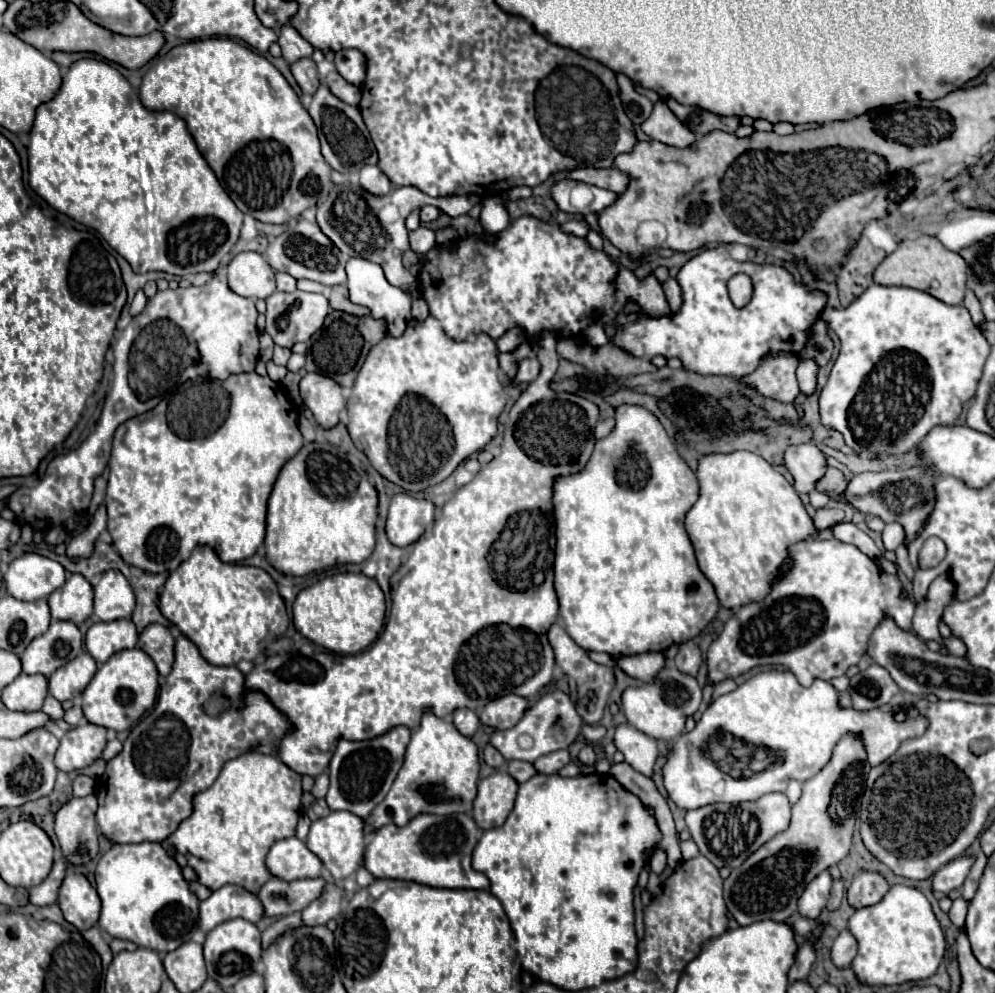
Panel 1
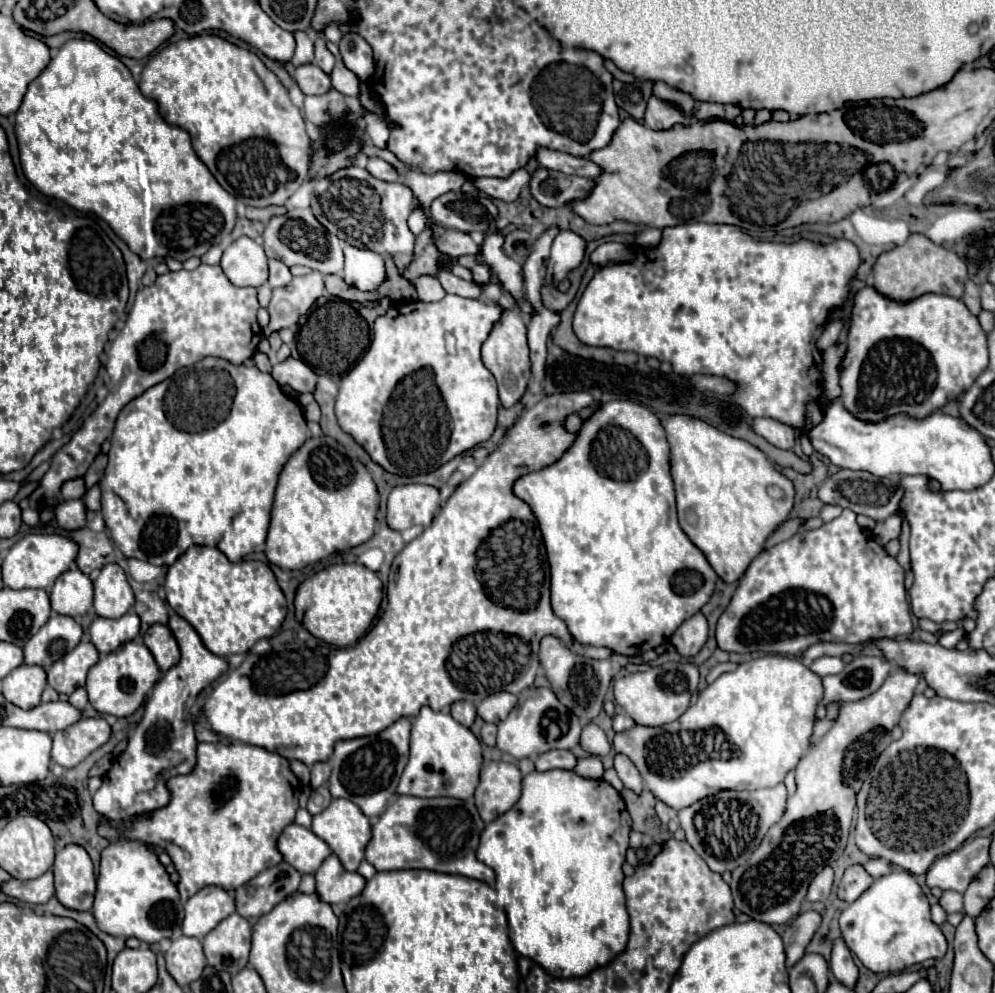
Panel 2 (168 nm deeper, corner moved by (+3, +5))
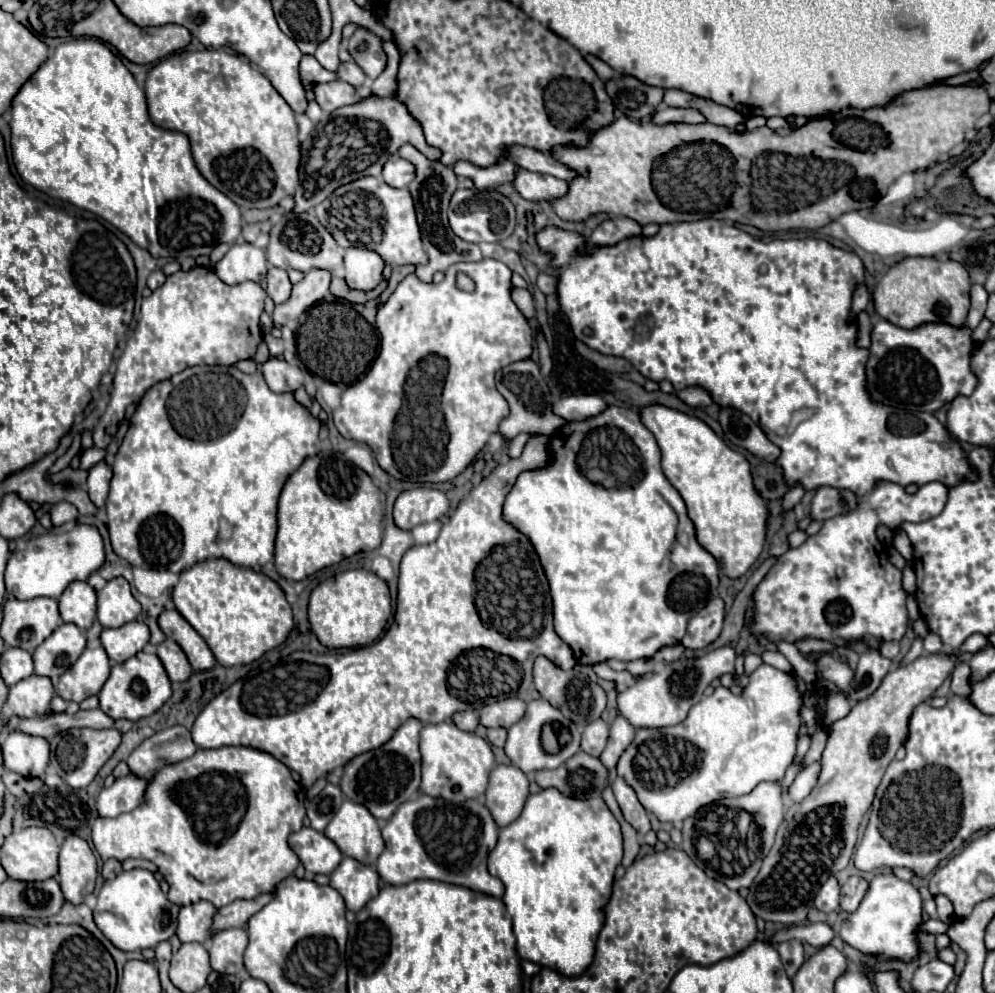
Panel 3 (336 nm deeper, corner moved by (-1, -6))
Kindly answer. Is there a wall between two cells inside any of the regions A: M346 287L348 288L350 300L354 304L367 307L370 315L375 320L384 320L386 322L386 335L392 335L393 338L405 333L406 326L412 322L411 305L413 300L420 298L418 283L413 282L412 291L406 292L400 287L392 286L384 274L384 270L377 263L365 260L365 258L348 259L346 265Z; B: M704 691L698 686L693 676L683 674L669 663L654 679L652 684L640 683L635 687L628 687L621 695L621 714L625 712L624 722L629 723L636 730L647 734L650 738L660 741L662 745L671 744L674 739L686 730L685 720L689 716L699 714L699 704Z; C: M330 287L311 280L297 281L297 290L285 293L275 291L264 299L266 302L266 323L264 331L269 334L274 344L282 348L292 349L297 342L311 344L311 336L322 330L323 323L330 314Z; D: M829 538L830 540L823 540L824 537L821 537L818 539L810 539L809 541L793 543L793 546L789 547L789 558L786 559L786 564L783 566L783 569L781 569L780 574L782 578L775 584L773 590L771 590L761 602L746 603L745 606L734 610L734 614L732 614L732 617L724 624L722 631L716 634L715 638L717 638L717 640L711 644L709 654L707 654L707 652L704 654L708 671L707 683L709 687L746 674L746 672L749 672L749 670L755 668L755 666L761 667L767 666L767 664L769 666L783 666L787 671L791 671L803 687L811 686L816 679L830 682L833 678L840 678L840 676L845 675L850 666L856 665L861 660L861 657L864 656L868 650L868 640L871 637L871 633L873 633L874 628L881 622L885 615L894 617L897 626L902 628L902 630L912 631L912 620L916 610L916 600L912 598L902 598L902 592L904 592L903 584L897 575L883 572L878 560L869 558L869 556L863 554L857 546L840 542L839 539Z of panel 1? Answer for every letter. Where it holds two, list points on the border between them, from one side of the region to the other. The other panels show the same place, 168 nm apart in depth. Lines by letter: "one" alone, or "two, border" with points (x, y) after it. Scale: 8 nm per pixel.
A: one
B: one
C: two, border (297, 289), (322, 293), (327, 297)
D: one

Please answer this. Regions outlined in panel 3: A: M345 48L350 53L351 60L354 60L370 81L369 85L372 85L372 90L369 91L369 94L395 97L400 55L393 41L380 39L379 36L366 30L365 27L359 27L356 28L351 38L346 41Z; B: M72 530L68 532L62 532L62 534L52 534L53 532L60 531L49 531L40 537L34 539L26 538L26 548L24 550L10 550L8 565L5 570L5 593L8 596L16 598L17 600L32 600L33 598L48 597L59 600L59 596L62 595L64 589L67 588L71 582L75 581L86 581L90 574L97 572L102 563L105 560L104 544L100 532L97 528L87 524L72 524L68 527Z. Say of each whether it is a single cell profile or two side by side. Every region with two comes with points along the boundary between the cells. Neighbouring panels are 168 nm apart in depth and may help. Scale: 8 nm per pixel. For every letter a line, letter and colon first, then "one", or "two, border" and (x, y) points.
A: two, border (381, 39), (380, 45), (385, 53), (386, 63), (381, 72), (370, 82)
B: one

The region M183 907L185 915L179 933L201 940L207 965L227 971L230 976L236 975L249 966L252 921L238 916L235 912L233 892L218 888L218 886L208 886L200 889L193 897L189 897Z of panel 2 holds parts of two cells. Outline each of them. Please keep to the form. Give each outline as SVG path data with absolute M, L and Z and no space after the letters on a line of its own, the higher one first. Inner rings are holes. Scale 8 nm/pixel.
M208 886L189 897L184 907L184 920L179 933L203 940L220 921L235 912L233 892Z
M231 913L201 940L207 965L236 975L249 966L251 937L252 921Z

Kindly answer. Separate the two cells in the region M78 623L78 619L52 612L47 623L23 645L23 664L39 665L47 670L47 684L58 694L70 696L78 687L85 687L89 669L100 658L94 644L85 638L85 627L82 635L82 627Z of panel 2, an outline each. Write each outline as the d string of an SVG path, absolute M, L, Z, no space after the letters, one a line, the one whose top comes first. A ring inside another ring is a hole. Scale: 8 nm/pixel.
M52 612L47 623L23 645L23 664L39 665L44 668L44 670L47 670L51 665L54 665L56 661L60 661L62 657L65 657L72 649L75 649L81 640L85 638L85 627L84 635L82 635L82 627L80 627L78 623L80 623L78 619Z
M84 638L75 649L47 669L47 684L58 694L70 696L78 687L85 687L89 669L99 658L99 651L94 644Z

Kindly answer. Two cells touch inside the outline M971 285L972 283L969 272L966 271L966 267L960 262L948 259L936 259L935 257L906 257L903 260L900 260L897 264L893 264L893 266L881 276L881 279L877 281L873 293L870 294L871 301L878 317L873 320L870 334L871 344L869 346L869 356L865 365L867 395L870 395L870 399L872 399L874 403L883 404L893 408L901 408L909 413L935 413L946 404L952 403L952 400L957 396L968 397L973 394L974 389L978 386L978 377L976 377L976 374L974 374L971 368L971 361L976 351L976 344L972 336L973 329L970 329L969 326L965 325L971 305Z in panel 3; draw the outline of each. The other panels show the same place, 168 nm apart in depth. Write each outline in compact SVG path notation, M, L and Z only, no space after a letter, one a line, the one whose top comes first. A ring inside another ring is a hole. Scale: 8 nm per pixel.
M906 257L893 264L877 281L871 295L875 312L900 328L912 329L925 322L965 325L971 305L971 278L960 262L931 257Z
M882 317L873 320L869 356L865 365L867 395L874 403L901 408L909 413L935 413L957 396L968 397L978 386L978 377L972 371L971 361L976 351L973 329L967 325L952 326L944 322L925 322L916 328L900 328Z

